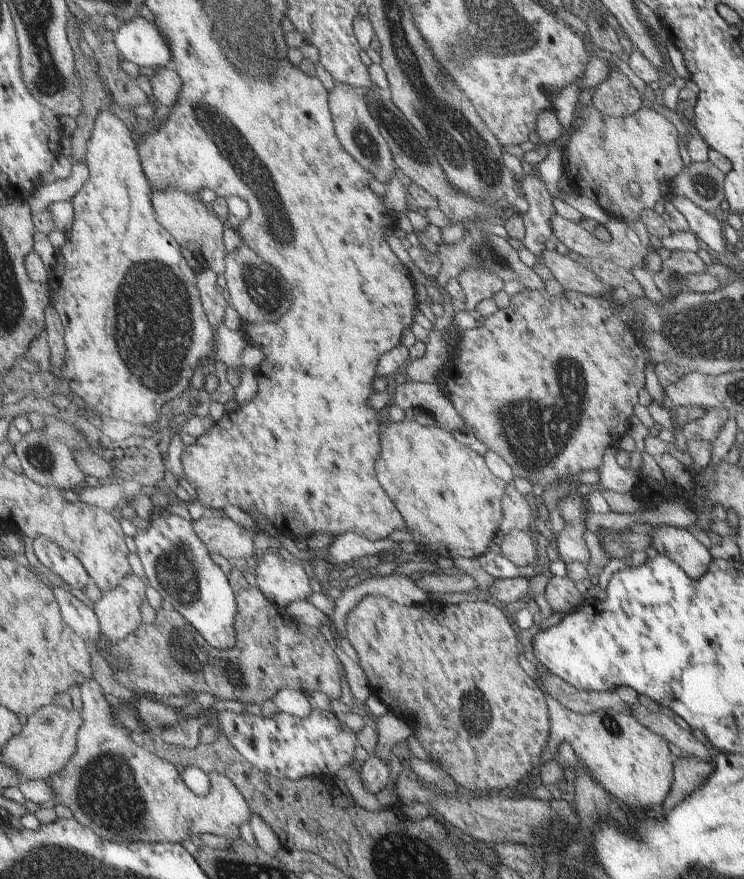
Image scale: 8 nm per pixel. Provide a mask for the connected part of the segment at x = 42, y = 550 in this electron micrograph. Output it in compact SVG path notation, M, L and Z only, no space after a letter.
M38 536L33 541L34 553L44 567L73 588L85 590L91 583L92 576L83 562L73 552L66 551L62 546L49 538Z

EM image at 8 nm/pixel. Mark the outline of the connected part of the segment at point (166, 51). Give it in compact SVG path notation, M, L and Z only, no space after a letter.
M143 16L125 23L116 35L123 58L140 66L164 68L173 65L174 52L158 22L150 22Z

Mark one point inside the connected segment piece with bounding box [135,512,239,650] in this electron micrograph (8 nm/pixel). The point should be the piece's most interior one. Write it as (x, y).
(177, 562)

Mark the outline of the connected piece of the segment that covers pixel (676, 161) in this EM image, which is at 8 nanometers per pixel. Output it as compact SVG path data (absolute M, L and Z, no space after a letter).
M589 104L584 110L584 121L570 134L568 142L568 170L565 176L573 191L593 199L610 217L640 221L645 209L657 209L666 199L659 190L659 182L669 186L669 181L682 171L682 158L678 146L678 132L655 108L640 108L628 117L610 117Z

